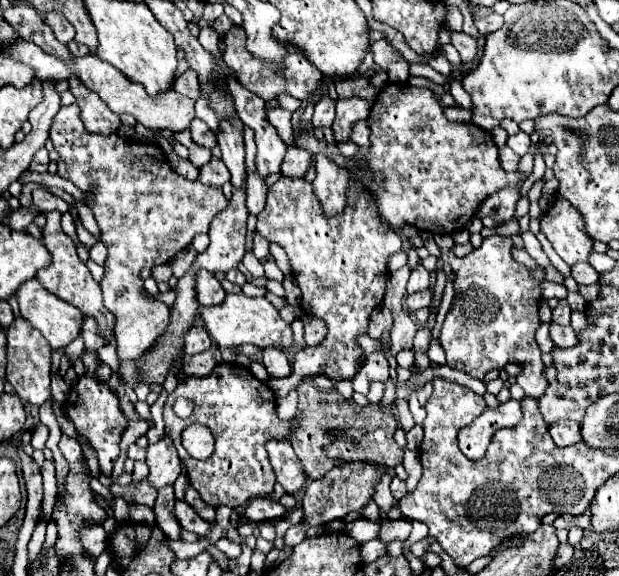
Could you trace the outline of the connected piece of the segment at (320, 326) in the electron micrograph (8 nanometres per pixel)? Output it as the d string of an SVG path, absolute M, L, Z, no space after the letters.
M304 316L304 338L306 338L306 344L308 346L314 346L314 344L320 344L326 336L326 326L324 326L324 320L320 318L314 318L314 316Z

